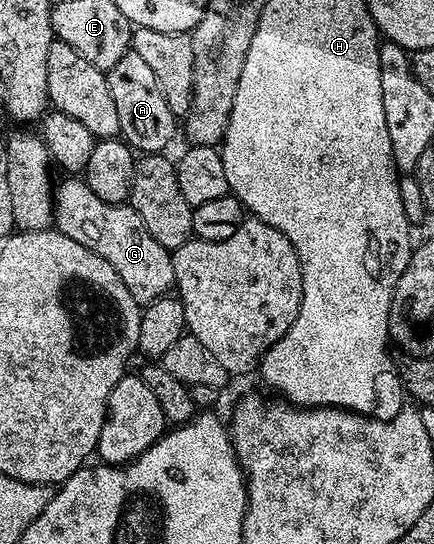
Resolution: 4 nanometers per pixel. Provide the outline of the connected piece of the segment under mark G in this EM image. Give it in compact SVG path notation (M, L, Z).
M68 176L65 179L54 190L55 229L102 256L102 260L118 272L122 284L126 284L130 296L134 296L138 304L147 304L167 293L176 281L172 255L150 236L150 232L146 232L146 224L142 224L142 216L138 216L136 209L131 204L107 202L94 196L83 177Z

